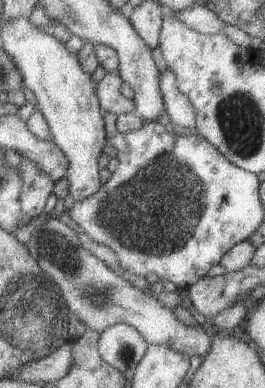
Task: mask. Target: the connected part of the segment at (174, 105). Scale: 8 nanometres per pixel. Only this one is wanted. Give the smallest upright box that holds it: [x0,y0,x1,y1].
[159,68,196,129]

